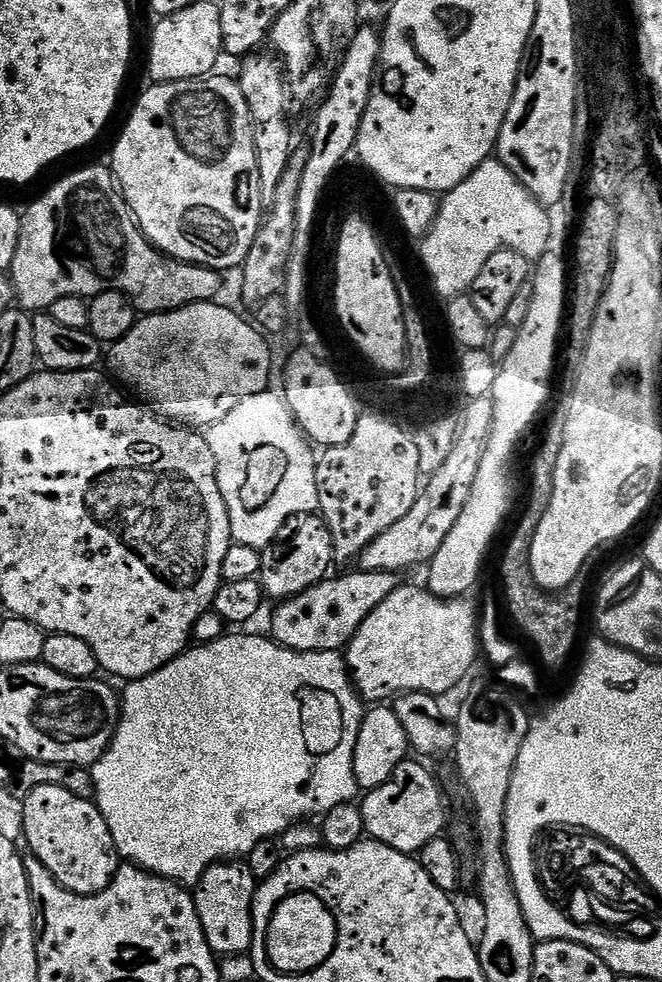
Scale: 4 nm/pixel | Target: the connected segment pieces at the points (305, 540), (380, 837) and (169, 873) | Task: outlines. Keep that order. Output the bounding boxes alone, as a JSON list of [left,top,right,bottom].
[[258,514,334,602],[359,758,448,854],[90,634,366,886]]

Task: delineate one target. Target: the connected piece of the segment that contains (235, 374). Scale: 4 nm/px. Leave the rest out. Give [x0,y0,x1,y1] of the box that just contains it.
[106,302,269,430]

